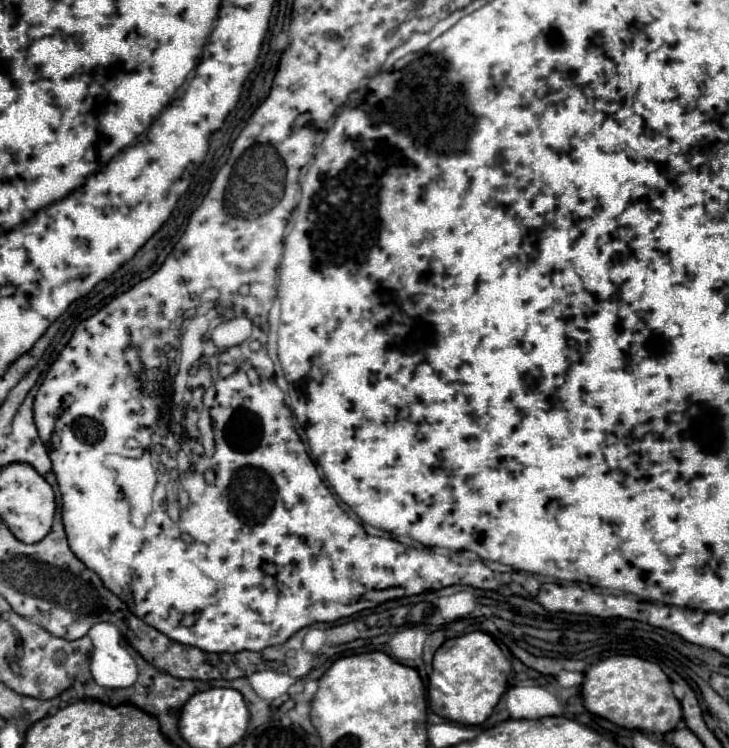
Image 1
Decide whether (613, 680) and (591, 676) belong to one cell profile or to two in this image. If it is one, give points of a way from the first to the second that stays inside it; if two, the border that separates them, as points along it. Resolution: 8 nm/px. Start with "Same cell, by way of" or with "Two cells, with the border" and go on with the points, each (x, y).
Same cell, by way of (603, 678), (597, 673)

